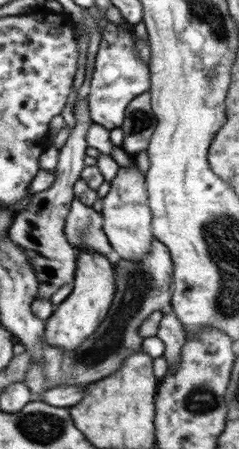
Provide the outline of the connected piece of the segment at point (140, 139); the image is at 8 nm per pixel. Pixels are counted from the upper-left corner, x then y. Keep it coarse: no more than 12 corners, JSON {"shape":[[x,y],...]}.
{"shape":[[149,91],[133,99],[120,126],[122,149],[146,151],[157,122]]}

